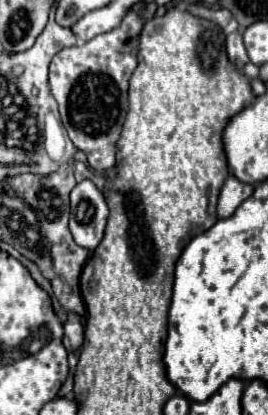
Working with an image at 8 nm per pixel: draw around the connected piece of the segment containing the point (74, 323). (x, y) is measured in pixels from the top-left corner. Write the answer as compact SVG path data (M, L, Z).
M68 314L68 322L64 324L64 346L68 352L80 350L84 340L84 328L76 314Z

